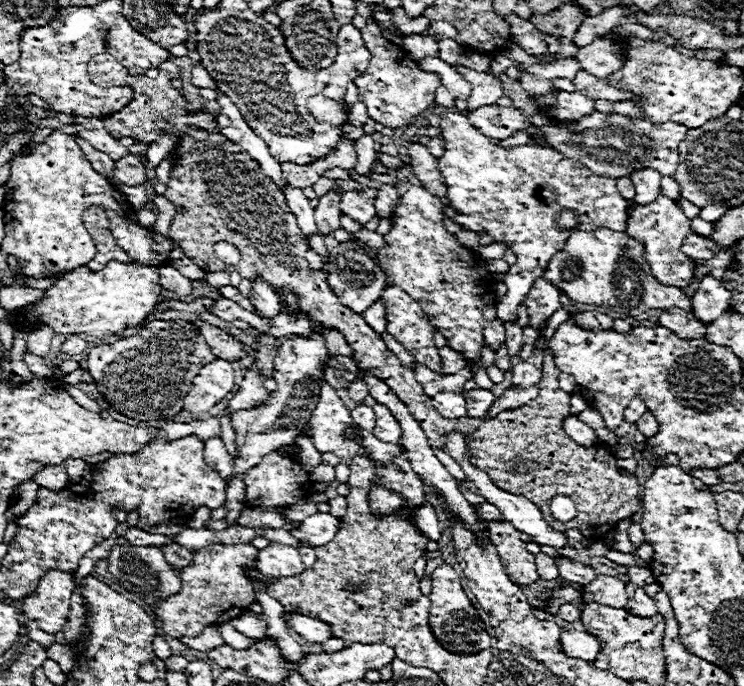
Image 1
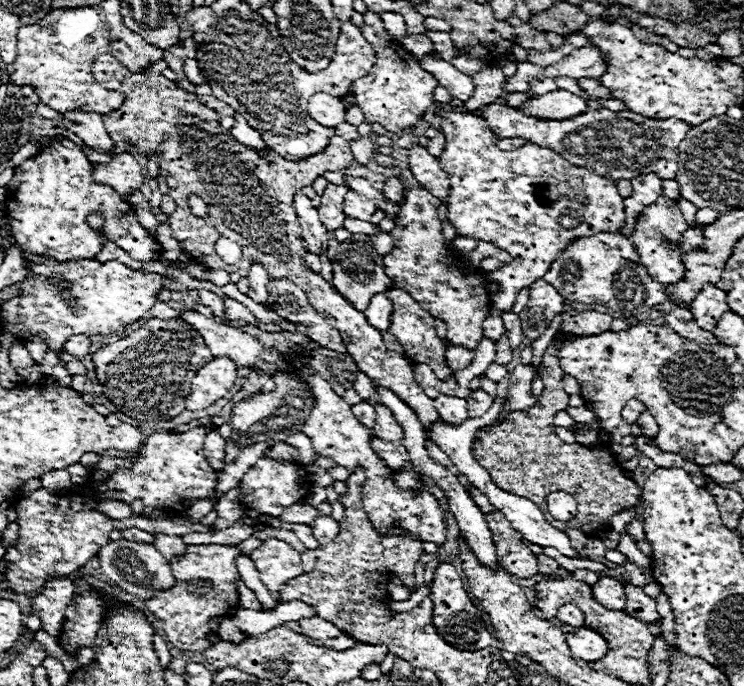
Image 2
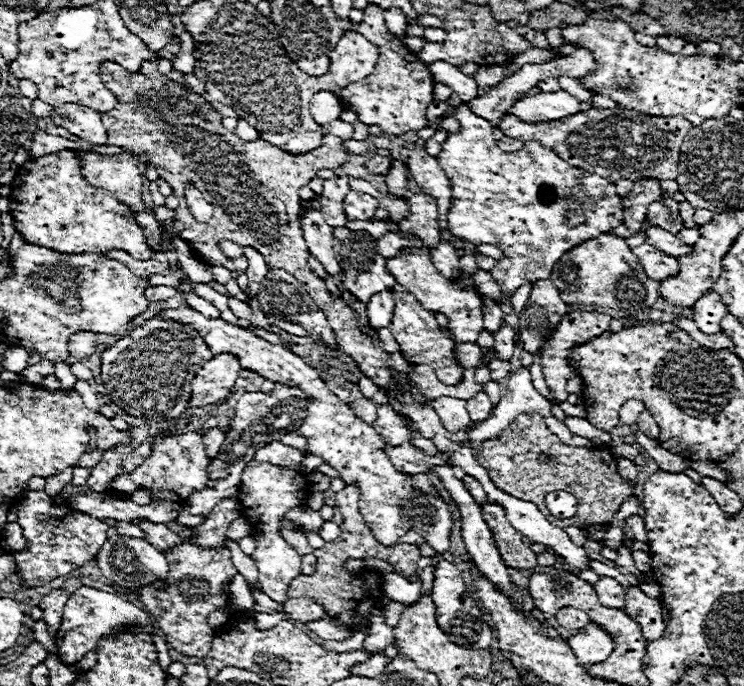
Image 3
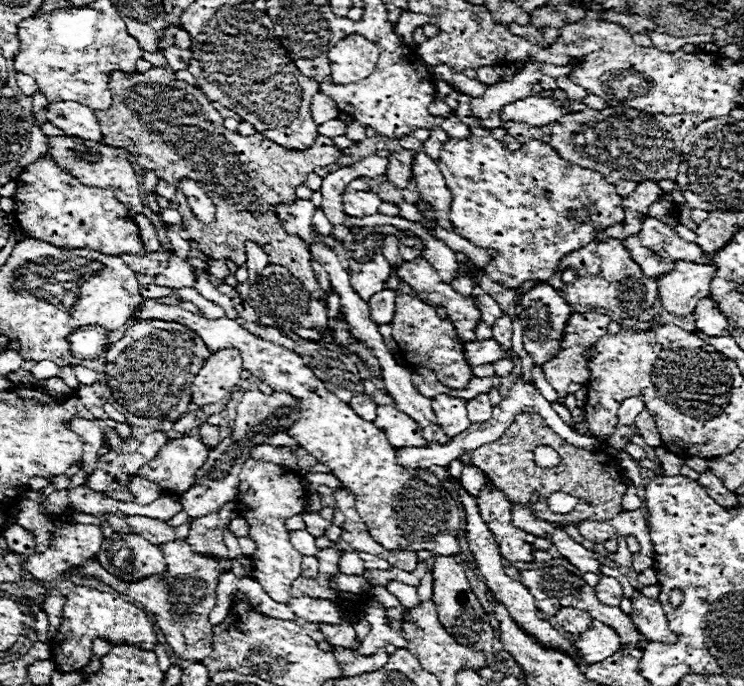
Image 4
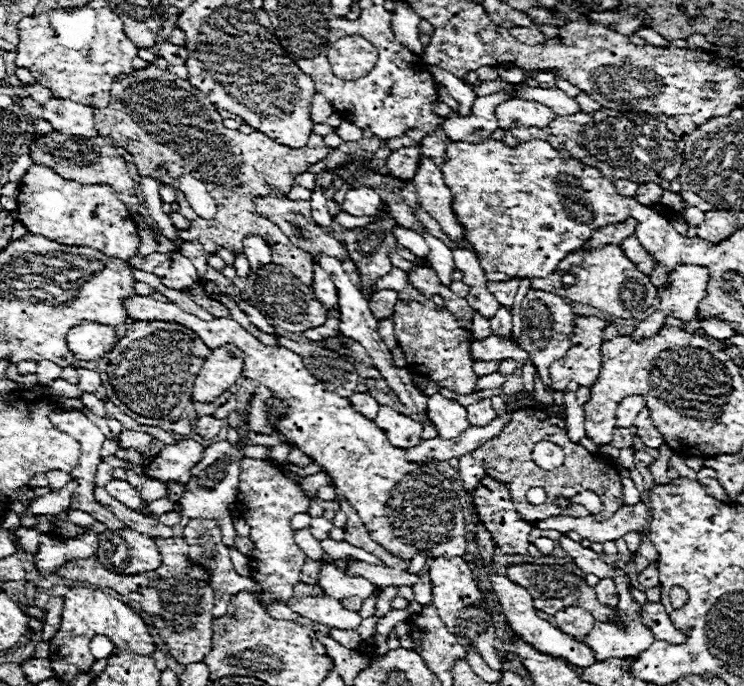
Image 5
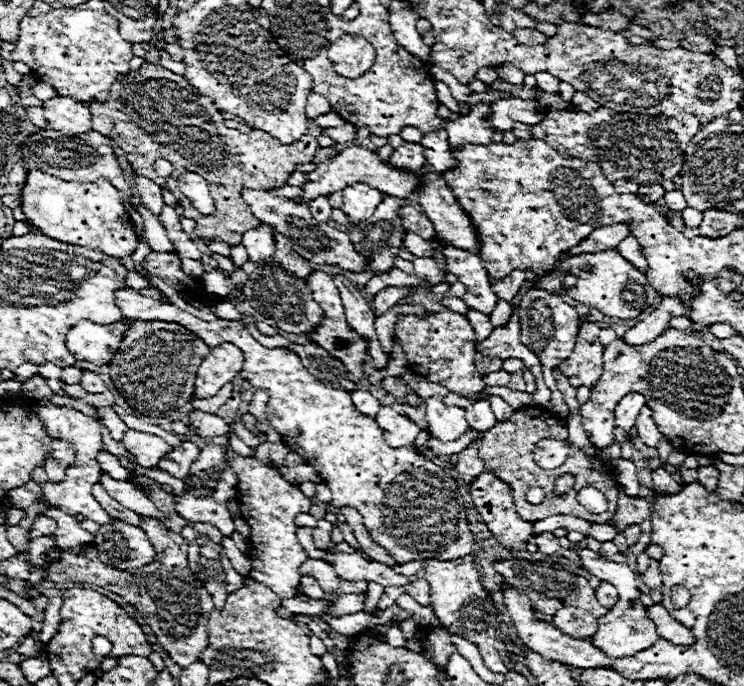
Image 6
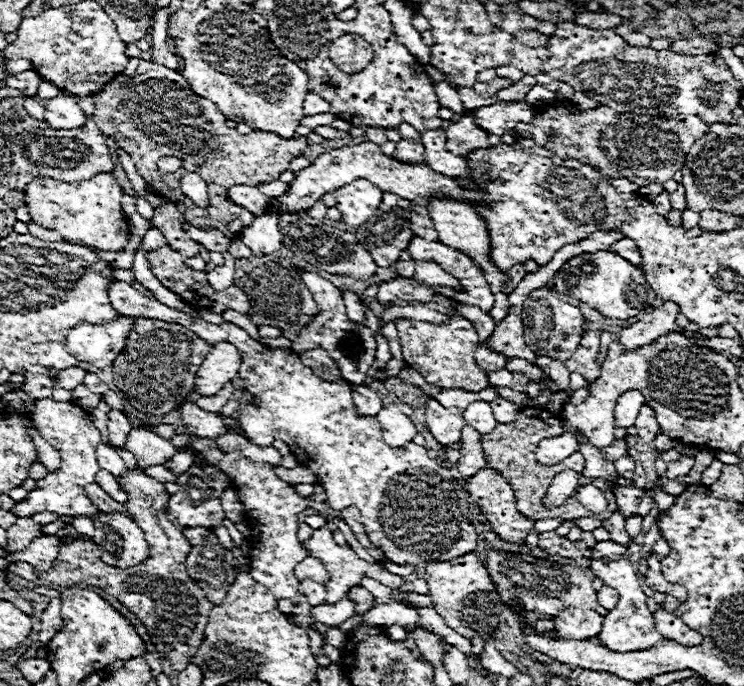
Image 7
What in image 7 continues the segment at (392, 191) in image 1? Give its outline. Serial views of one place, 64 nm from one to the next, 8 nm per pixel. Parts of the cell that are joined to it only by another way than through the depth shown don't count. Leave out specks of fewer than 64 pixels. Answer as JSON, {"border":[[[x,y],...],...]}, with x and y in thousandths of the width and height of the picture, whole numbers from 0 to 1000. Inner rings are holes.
{"border":[[[538,204],[530,222],[532,233],[548,233],[548,239],[570,239],[570,213],[556,204]]]}

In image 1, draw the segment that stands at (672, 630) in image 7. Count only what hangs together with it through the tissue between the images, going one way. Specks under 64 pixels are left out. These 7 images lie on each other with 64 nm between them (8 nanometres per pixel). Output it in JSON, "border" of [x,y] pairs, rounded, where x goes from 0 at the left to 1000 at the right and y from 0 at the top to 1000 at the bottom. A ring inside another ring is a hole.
{"border":[[[844,848],[841,851],[841,863],[844,863],[844,883],[841,889],[852,898],[863,898],[863,901],[874,901],[874,898],[882,898],[884,895],[884,886],[882,886],[882,878],[868,869],[866,857]]]}

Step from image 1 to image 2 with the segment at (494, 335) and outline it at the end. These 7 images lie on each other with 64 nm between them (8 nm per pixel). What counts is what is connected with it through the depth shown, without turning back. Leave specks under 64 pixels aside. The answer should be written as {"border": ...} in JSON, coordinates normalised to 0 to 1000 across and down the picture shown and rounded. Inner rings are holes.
{"border":[[[659,452],[659,461],[651,466],[651,490],[659,493],[659,496],[672,496],[672,490],[677,487],[677,472],[675,472],[675,464],[669,458],[669,452]]]}

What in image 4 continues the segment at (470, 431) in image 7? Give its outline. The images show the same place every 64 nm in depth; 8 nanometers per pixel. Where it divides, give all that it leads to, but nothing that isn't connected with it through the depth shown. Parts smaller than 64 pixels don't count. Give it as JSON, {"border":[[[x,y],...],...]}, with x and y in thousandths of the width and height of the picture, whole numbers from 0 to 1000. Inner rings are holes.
{"border":[[[624,679],[618,703],[626,711],[626,717],[634,723],[642,723],[645,714],[651,711],[651,694],[645,688],[640,688],[634,679]]]}

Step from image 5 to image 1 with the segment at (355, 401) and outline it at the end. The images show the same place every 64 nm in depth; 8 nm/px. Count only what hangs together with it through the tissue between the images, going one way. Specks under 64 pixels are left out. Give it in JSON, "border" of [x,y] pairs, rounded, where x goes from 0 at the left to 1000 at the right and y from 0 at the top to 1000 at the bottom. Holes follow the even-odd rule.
{"border":[[[484,589],[481,595],[473,598],[473,612],[478,615],[478,621],[500,630],[500,627],[503,627],[503,612],[505,612],[505,606],[503,606],[503,598],[500,598],[497,592]]]}

